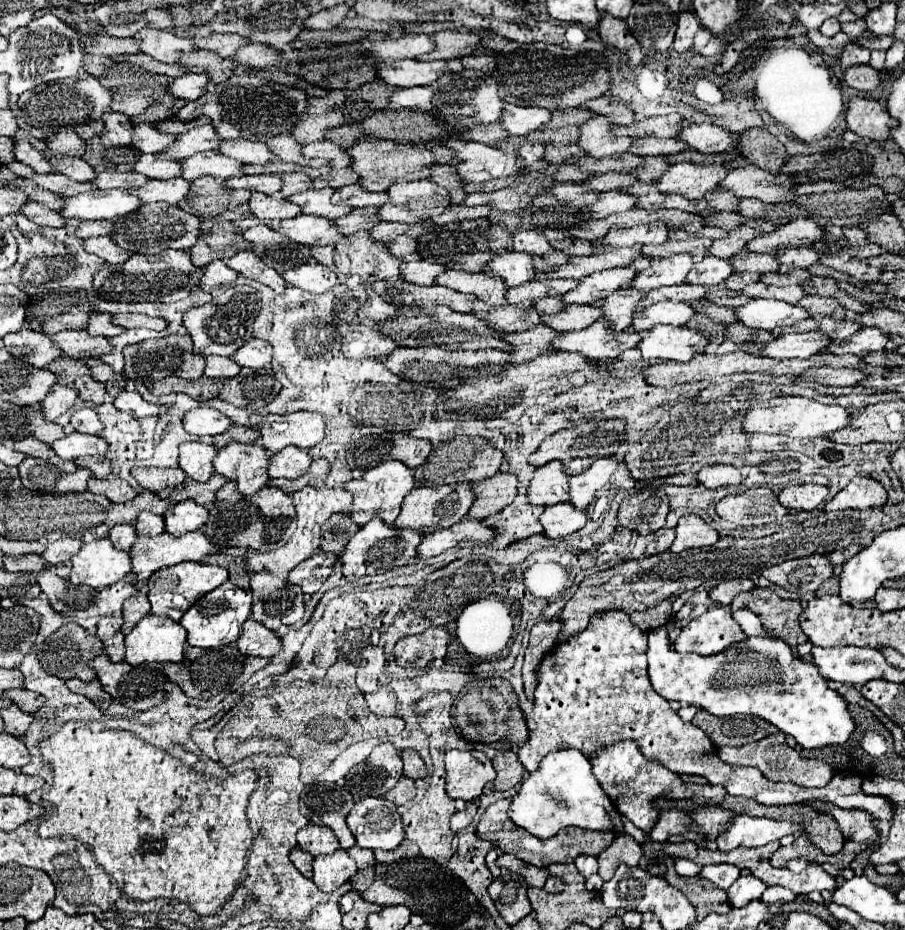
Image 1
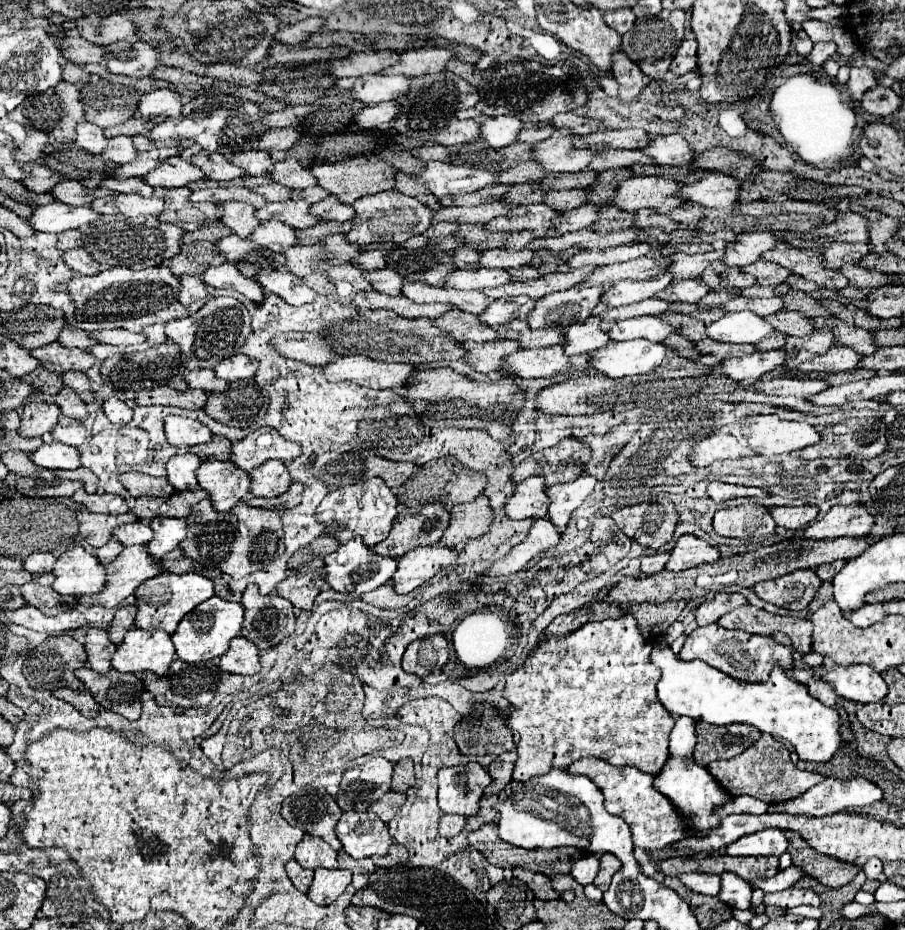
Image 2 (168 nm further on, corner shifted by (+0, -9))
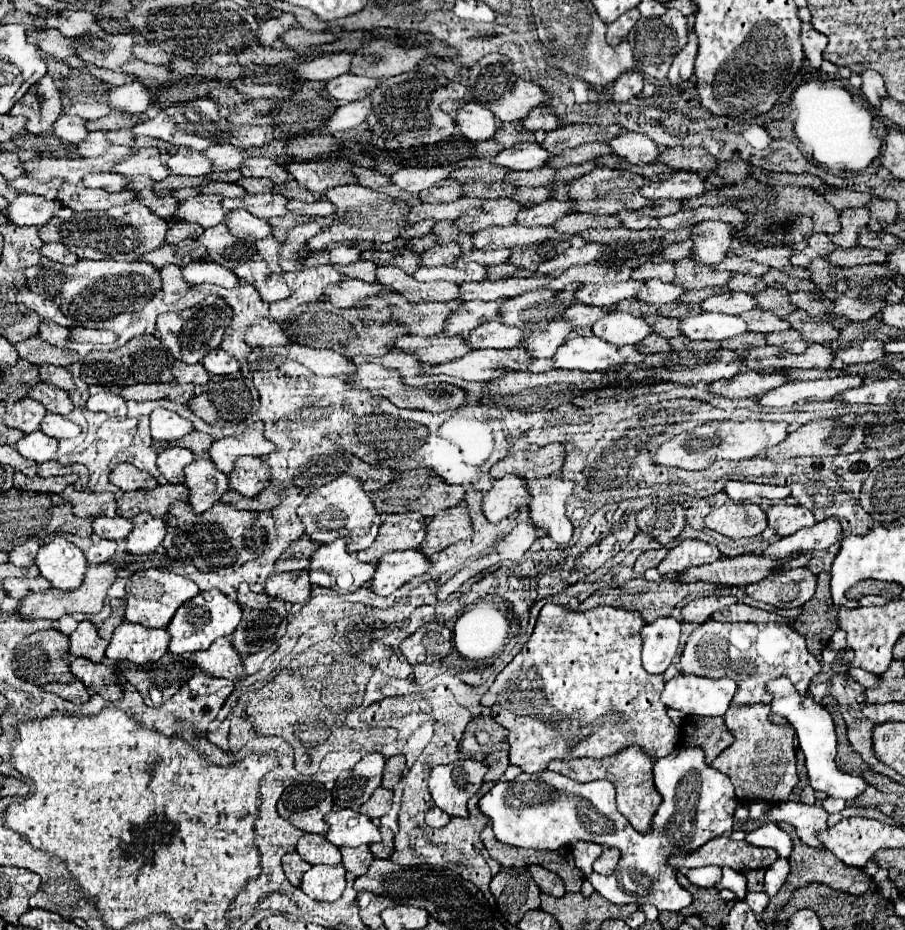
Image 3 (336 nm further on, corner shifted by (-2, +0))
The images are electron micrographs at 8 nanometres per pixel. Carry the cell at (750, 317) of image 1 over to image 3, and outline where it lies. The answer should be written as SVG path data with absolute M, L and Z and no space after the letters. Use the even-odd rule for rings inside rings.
M700 313L682 319L680 331L694 341L724 341L746 333L746 323L736 315Z

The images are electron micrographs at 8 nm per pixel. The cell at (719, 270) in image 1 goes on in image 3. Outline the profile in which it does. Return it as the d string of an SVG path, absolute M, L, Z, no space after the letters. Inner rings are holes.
M646 281L644 287L640 289L640 293L636 293L636 301L644 301L644 303L656 303L656 305L664 305L664 303L674 303L678 301L678 297L684 293L682 287L674 285L674 283L662 283L662 281Z

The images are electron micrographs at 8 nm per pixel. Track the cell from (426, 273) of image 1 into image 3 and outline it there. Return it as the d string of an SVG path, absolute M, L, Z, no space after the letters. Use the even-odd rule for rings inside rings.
M354 261L354 263L348 263L348 265L342 265L342 267L334 267L340 275L346 275L346 277L354 277L354 279L362 279L366 283L374 283L376 279L376 265L374 263L368 263L368 261Z

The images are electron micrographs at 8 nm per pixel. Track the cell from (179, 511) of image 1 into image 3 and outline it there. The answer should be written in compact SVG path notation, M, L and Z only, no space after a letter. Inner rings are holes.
M140 513L132 519L132 523L134 523L134 529L126 537L126 553L132 553L132 555L154 553L166 535L164 519L156 519L156 517L150 517L148 513Z

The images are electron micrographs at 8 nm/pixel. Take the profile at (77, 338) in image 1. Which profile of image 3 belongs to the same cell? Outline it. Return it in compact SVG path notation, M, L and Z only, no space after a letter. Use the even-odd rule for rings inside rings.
M32 337L32 339L20 341L14 347L20 353L20 359L26 359L32 365L50 363L50 365L62 365L62 367L66 367L66 365L72 365L72 363L76 363L80 359L76 351L50 345L50 343L42 341L40 337Z

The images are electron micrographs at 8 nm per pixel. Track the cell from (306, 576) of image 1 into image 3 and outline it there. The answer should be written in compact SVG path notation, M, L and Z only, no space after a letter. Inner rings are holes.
M284 571L280 575L268 577L264 593L288 603L304 603L310 597L308 571Z

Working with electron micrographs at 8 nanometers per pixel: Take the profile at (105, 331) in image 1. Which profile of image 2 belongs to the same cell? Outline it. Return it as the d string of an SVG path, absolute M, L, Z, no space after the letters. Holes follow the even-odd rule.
M64 328L58 342L68 348L92 348L96 344L96 340L92 340L86 330L78 328Z

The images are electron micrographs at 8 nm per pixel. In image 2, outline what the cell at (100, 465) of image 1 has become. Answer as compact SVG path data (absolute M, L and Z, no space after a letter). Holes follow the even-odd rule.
M88 468L58 470L56 476L58 476L58 478L66 478L66 480L80 480L80 482L84 482L84 490L86 490L88 494L96 492L96 488L98 488L98 476L96 476L92 470L88 470Z

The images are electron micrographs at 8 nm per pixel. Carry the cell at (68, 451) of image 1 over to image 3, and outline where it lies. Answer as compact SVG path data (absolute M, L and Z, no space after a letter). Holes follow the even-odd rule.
M36 431L36 433L30 433L30 435L24 435L18 443L16 443L16 451L26 457L26 459L32 459L36 463L44 463L44 461L50 461L56 457L56 449L58 449L58 441L44 435L42 431Z

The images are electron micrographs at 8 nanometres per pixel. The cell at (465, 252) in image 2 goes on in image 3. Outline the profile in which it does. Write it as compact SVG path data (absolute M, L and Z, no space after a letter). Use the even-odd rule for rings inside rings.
M448 243L448 245L434 245L432 249L422 251L418 257L420 265L452 265L460 255L462 255L460 247L456 243Z

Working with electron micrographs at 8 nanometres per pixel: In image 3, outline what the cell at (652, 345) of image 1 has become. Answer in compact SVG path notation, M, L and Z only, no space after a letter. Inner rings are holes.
M588 335L564 341L552 357L554 369L566 371L606 371L614 365L622 365L626 359L618 353L618 347Z

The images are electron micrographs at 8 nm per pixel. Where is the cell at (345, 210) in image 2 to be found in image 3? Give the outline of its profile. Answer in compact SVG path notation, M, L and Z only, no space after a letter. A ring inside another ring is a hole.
M288 201L288 211L296 215L306 215L306 217L330 217L336 207L328 201L314 201L314 203L302 203L302 201Z

